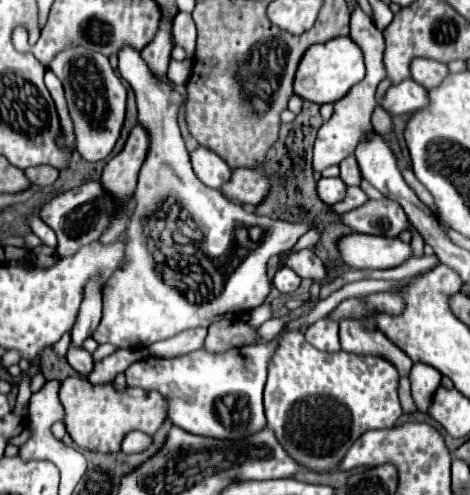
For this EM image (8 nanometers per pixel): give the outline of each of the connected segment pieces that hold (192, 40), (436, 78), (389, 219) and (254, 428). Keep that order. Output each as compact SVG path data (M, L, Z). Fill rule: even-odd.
M178 12L176 19L174 19L174 39L176 39L176 45L184 47L190 57L194 55L194 47L196 47L196 27L194 27L191 14Z
M418 57L410 63L410 77L426 89L438 87L446 75L448 75L448 67L438 61Z
M368 199L364 205L340 215L340 223L354 229L356 233L384 237L398 237L402 231L410 229L404 209L390 199Z
M278 337L268 343L228 349L224 353L202 349L172 359L148 357L126 369L126 381L130 387L162 393L168 401L168 419L188 433L214 439L246 439L266 427L262 389L268 363L280 343Z

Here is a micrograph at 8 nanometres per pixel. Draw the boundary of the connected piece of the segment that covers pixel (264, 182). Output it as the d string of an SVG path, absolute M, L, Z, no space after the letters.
M238 167L232 171L232 177L228 183L220 187L222 195L228 199L234 199L242 205L260 205L266 195L270 193L270 177L266 171L254 171L246 167Z

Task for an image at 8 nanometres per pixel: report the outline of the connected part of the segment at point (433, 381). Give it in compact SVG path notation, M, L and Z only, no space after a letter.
M414 363L410 371L410 385L412 385L412 399L420 411L428 411L432 395L440 385L440 377L442 375L434 367L426 363Z

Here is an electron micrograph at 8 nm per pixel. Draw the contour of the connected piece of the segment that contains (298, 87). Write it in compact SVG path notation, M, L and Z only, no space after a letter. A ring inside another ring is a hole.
M336 37L320 45L310 45L306 49L306 55L302 55L302 61L298 63L298 71L294 77L294 93L318 105L336 103L350 91L352 85L364 79L364 71L366 69L362 51L356 43L352 43L350 37Z

